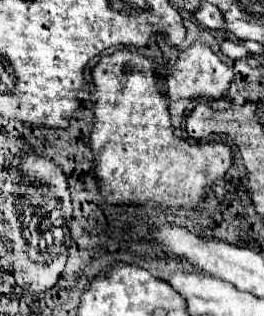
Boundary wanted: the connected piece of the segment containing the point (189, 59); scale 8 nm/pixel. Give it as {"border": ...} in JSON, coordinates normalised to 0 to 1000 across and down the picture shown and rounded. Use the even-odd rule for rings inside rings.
{"border":[[[595,111],[595,142],[610,149],[617,174],[640,187],[633,206],[633,301],[640,313],[701,313],[701,307],[807,307],[830,313],[860,294],[867,263],[883,256],[883,225],[860,199],[845,199],[792,142],[746,130],[716,142],[701,161],[648,149],[617,130],[617,111]]]}

